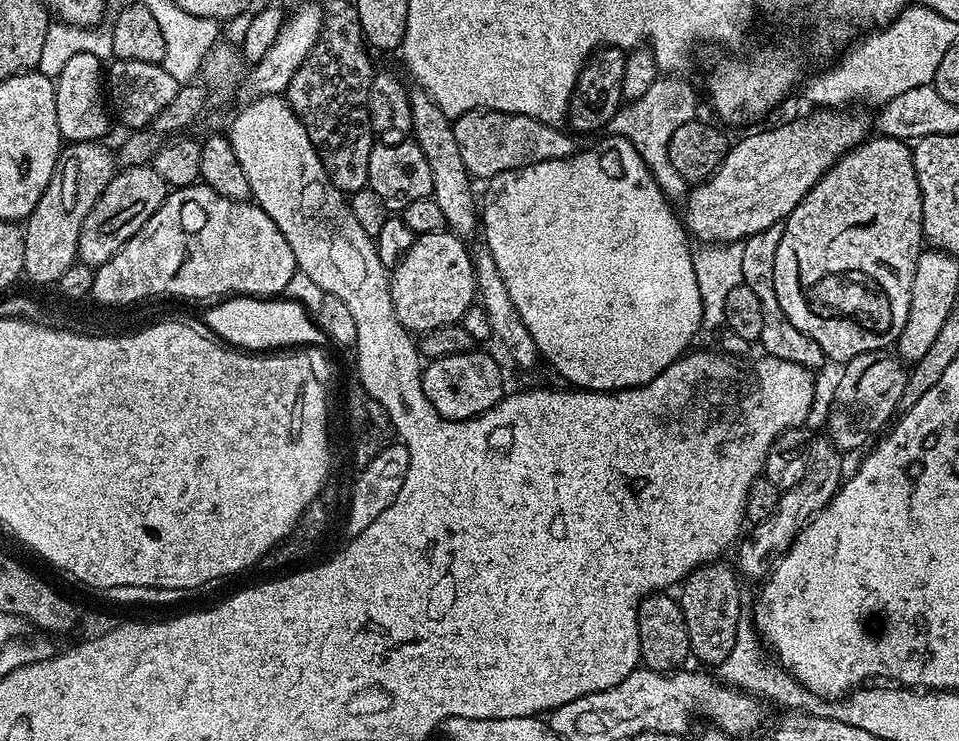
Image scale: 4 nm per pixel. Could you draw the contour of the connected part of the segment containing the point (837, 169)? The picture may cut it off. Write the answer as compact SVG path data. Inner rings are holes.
M877 135L876 140L867 139L859 148L852 149L840 163L833 166L811 190L794 206L794 210L783 221L782 242L778 242L778 255L774 257L774 294L778 298L778 306L782 306L782 314L790 318L790 322L802 334L814 338L818 346L822 346L825 357L829 361L845 362L856 355L883 353L884 347L895 345L902 334L902 326L906 326L906 318L910 314L910 290L914 286L916 263L922 251L924 227L922 226L922 196L918 190L918 178L912 161L912 148L905 141L895 140L890 136Z

